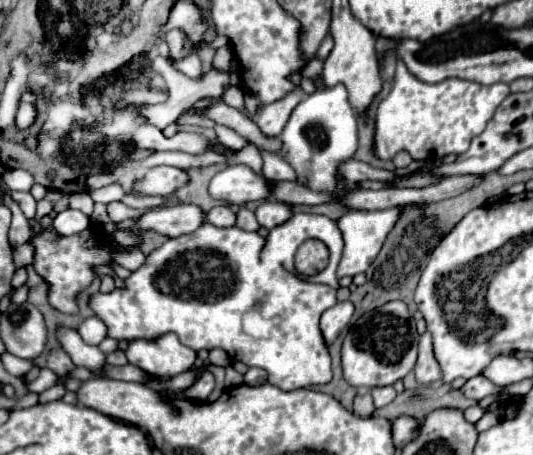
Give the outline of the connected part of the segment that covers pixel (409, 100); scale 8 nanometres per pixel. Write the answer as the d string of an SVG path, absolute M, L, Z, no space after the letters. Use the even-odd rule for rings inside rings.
M402 60L396 64L396 78L390 94L380 102L376 114L376 156L392 160L396 152L408 150L414 160L442 160L448 154L468 150L472 138L484 132L500 102L510 94L508 84L476 84L460 78L446 78L438 84L416 80Z

